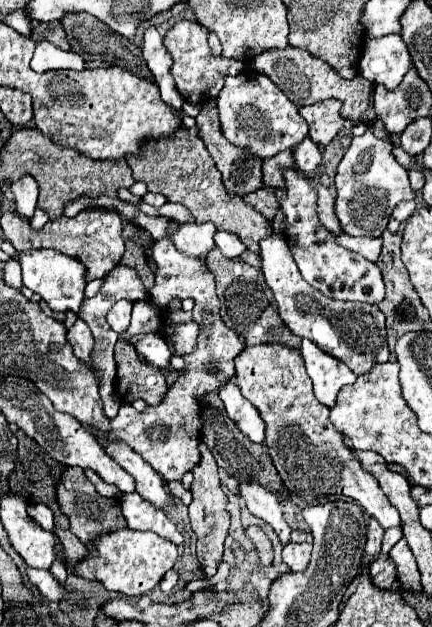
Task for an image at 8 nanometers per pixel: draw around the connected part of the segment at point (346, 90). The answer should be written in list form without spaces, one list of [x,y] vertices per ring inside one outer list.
[[[289,46],[283,50],[267,50],[251,62],[251,68],[259,74],[269,76],[287,94],[287,98],[291,102],[295,102],[295,106],[299,106],[299,108],[335,98],[343,104],[341,106],[343,118],[351,120],[353,124],[369,124],[377,118],[375,110],[373,110],[373,84],[369,84],[369,80],[363,80],[361,76],[355,76],[353,80],[341,78],[327,62],[311,56],[309,52],[305,52],[301,48]]]

